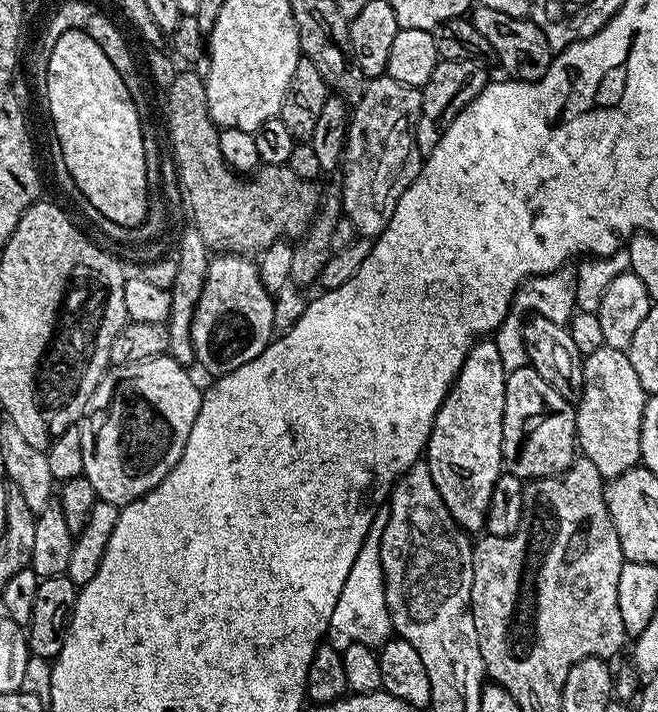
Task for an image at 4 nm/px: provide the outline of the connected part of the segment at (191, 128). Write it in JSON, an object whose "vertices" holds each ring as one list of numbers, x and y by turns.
{"vertices":[[180,72,168,84,168,140,172,143,170,156,176,162,187,211,192,211,191,223,202,236,202,241,216,254,256,254,276,241,303,236,318,211,321,193,318,188,316,192,317,185,278,164,260,166,251,174,241,174,229,167,219,150,220,133,208,116,204,82,205,77,201,73,199,76,196,72]]}

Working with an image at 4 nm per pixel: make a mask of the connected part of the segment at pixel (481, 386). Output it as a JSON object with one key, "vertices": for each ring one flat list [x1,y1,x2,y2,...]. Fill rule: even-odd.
{"vertices":[[495,342,473,343,456,381,434,418,426,449,430,478,442,494,446,510,459,528,473,530,484,524,496,479,502,473,502,414,500,372,504,369]]}

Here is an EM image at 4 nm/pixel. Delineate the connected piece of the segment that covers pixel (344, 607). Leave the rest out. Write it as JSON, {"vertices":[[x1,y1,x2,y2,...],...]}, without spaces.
{"vertices":[[378,514,374,522,369,526,366,534,366,542,362,542,362,548,366,548,366,558,360,560,354,558,354,566,350,566,350,574,346,577,346,583,342,585,342,594,338,594,338,606,334,606,334,618,330,618,327,639,333,648,343,650,351,644,367,644,379,646,393,635,392,619,386,606,386,594,384,593,384,571,380,561,380,546,382,530,388,521,387,515]]}

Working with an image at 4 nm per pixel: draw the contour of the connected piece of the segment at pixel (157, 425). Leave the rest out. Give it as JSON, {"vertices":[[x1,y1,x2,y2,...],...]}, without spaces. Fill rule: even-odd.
{"vertices":[[172,355,134,362,130,366,109,367,98,382,88,407,79,421,82,430,82,466,84,477,94,486,97,497,121,506,142,498,154,490,170,474,172,467,182,458,186,440,200,413,202,388,192,381,189,369,179,364]]}

